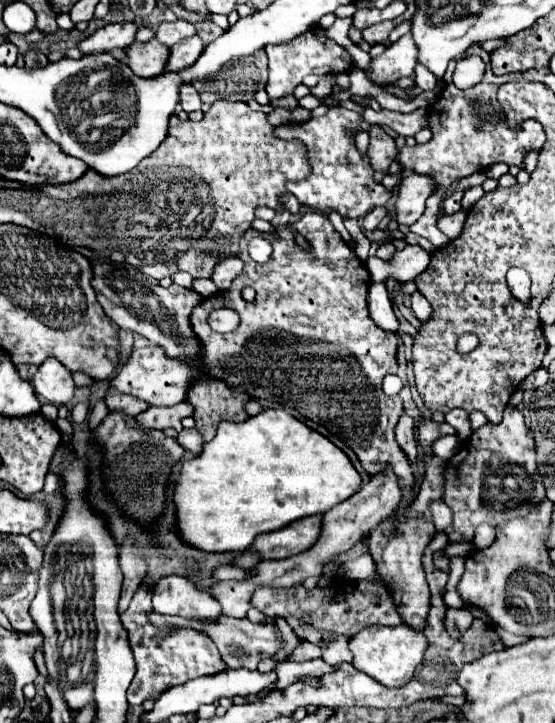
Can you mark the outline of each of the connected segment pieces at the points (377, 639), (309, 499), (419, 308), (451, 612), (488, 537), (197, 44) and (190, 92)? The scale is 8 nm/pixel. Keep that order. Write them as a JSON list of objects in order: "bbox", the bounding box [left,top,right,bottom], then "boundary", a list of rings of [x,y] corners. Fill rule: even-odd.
[{"bbox":[350,625,428,689],"boundary":[[[370,625],[370,627],[364,627],[360,633],[356,633],[350,639],[350,651],[354,655],[352,665],[354,665],[354,669],[376,679],[380,685],[384,685],[388,689],[398,689],[398,687],[404,687],[412,679],[414,669],[418,667],[418,663],[424,657],[426,645],[428,645],[428,641],[426,641],[424,633],[418,633],[408,625],[396,625],[396,627]]]},{"bbox":[174,409,362,553],"boundary":[[[266,409],[242,423],[222,421],[216,437],[204,445],[204,451],[196,459],[184,461],[174,491],[178,531],[182,541],[202,551],[242,553],[252,545],[256,535],[278,531],[302,517],[322,515],[352,497],[360,485],[362,477],[342,449],[294,419],[284,409]]]},{"bbox":[412,291,432,321],"boundary":[[[418,291],[412,293],[412,311],[414,311],[414,315],[416,315],[420,321],[426,321],[426,319],[430,317],[430,311],[432,311],[430,303],[426,301],[426,297],[422,297]]]},{"bbox":[446,609,474,637],"boundary":[[[446,609],[446,623],[448,623],[448,633],[452,637],[460,637],[470,625],[472,625],[474,617],[470,615],[468,609]]]},{"bbox":[472,525,496,549],"boundary":[[[480,525],[472,543],[476,549],[486,549],[494,539],[496,539],[496,529],[492,525]]]},{"bbox":[166,33,204,71],"boundary":[[[198,33],[192,35],[192,37],[182,39],[180,43],[172,45],[172,49],[170,49],[170,63],[166,65],[166,71],[178,71],[182,67],[192,65],[202,51],[204,51],[204,41],[200,39]]]},{"bbox":[180,85,204,113],"boundary":[[[194,85],[182,87],[182,91],[180,91],[180,103],[182,103],[182,109],[184,109],[186,113],[198,111],[198,109],[204,107],[204,105],[202,105],[202,99],[200,99],[200,93],[194,89]]]}]

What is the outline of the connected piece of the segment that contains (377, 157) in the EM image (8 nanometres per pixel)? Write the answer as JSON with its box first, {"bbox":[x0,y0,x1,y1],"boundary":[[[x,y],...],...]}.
{"bbox":[368,125,398,171],"boundary":[[[372,125],[372,129],[370,129],[370,147],[368,147],[372,167],[376,171],[386,171],[396,153],[398,153],[396,141],[388,133],[384,133],[382,127]]]}

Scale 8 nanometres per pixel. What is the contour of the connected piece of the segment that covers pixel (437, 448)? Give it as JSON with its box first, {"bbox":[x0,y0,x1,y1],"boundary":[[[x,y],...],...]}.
{"bbox":[432,435,460,459],"boundary":[[[446,435],[446,437],[440,437],[434,445],[432,445],[432,449],[434,449],[434,455],[436,457],[440,457],[440,459],[450,459],[450,457],[454,457],[458,451],[460,451],[460,439],[456,437],[456,435]]]}

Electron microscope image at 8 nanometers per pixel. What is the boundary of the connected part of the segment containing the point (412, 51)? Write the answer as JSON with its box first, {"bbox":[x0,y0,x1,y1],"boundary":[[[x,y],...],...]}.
{"bbox":[370,35,418,85],"boundary":[[[412,35],[400,37],[392,43],[384,55],[376,57],[370,65],[370,79],[378,85],[392,83],[398,77],[414,75],[414,65],[418,63],[418,45],[414,43]]]}

